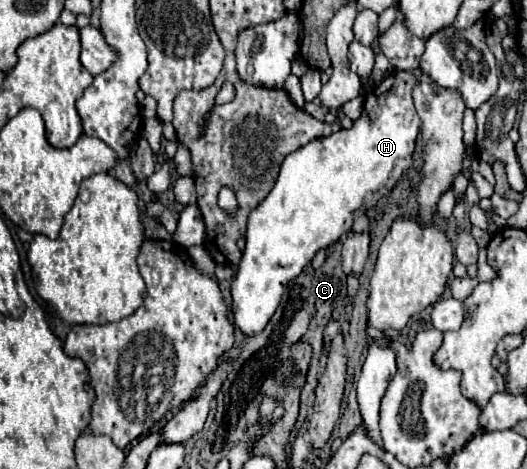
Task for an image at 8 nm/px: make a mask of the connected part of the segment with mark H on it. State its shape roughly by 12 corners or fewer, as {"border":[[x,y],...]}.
{"border":[[414,73],[352,129],[284,159],[248,215],[234,325],[264,331],[286,285],[411,166]]}

